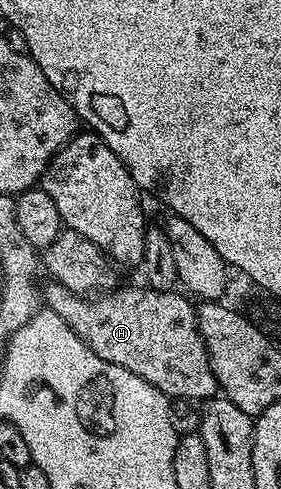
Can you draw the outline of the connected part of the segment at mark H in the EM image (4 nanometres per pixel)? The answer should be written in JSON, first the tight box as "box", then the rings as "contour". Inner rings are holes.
{"box":[44,283,219,402],"contour":[[[47,283],[44,304],[56,313],[104,362],[132,370],[144,382],[156,386],[165,396],[178,400],[205,402],[219,391],[218,379],[210,365],[210,355],[198,329],[195,305],[177,296],[177,291],[122,292],[94,298],[78,296],[63,284]]]}

